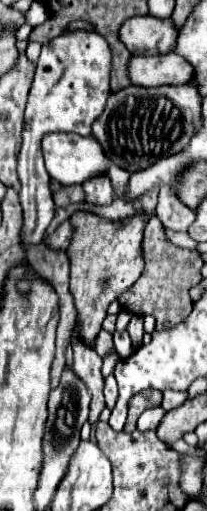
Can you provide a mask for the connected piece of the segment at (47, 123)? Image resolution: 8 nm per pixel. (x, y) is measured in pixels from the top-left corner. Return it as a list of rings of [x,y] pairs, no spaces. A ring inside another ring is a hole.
[[[75,31],[51,39],[43,45],[41,57],[37,63],[35,79],[29,91],[29,101],[25,109],[25,127],[23,127],[23,147],[19,153],[19,181],[21,181],[21,207],[23,207],[23,227],[21,227],[21,247],[37,245],[45,237],[55,205],[49,191],[49,173],[43,165],[41,139],[47,133],[77,133],[91,135],[93,121],[105,109],[109,97],[109,69],[111,69],[111,51],[107,41],[97,31]]]

